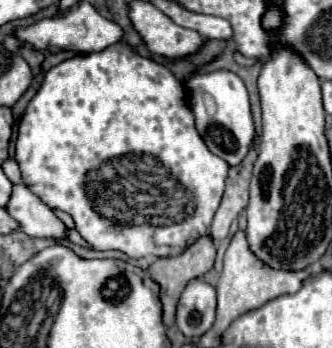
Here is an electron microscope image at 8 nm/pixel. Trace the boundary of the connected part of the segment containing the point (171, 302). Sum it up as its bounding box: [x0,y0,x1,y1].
[148,236,216,326]

